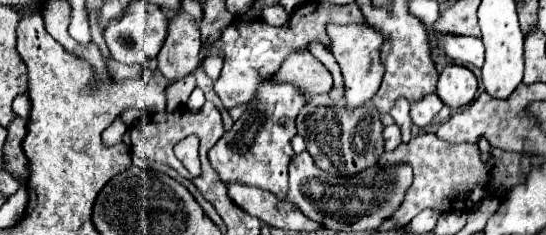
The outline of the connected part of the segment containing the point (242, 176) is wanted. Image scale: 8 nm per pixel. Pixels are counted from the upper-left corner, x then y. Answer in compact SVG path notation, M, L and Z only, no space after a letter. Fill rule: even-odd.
M262 83L258 95L248 103L248 111L210 149L208 159L224 183L254 185L284 199L288 193L288 161L294 155L290 139L296 135L296 115L306 97L292 85Z

